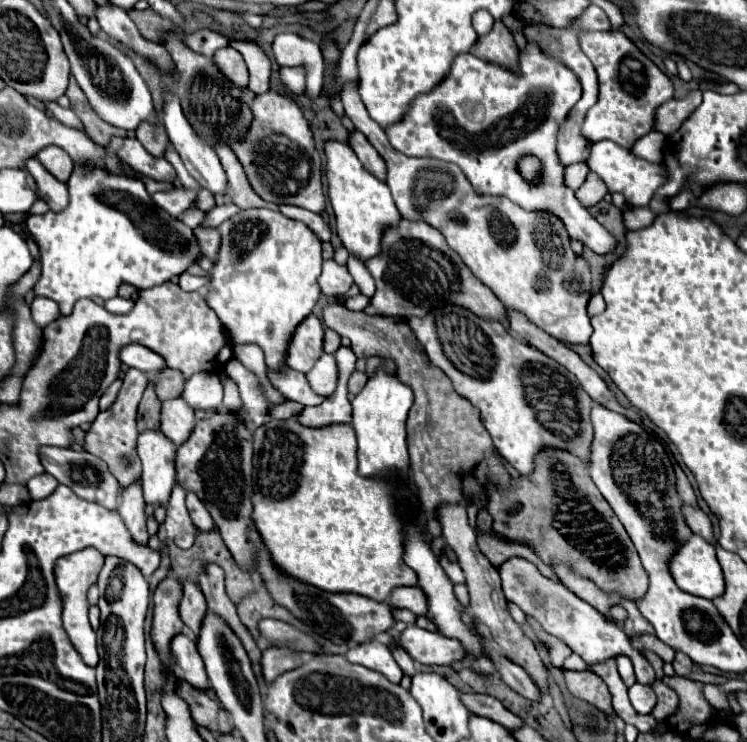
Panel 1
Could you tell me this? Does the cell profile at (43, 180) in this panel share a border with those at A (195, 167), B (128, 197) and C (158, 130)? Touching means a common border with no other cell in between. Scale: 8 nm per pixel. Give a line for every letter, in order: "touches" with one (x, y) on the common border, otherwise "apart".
A: apart
B: touches (69, 201)
C: apart

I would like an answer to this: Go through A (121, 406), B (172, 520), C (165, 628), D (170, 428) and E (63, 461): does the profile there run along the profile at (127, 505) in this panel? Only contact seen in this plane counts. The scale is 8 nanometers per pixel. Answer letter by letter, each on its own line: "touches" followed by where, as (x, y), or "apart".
A: touches (131, 483)
B: apart
C: apart
D: apart
E: touches (118, 498)

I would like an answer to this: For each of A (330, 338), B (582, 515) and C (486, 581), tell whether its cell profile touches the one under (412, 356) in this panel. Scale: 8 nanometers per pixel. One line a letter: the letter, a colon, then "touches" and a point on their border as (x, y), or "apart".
A: touches (335, 331)
B: touches (507, 538)
C: touches (481, 551)

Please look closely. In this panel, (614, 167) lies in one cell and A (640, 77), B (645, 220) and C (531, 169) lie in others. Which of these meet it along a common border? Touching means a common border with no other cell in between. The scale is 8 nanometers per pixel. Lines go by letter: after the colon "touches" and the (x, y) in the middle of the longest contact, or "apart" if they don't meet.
A: touches (614, 142)
B: touches (637, 207)
C: apart

